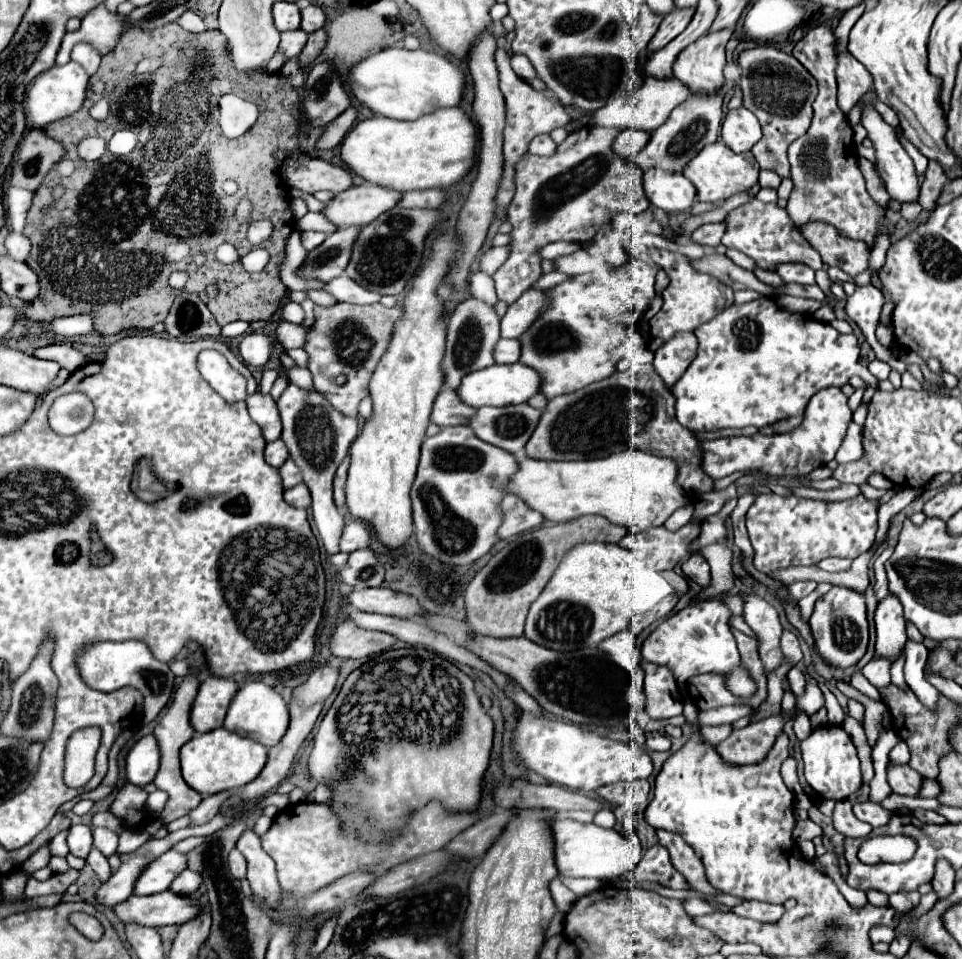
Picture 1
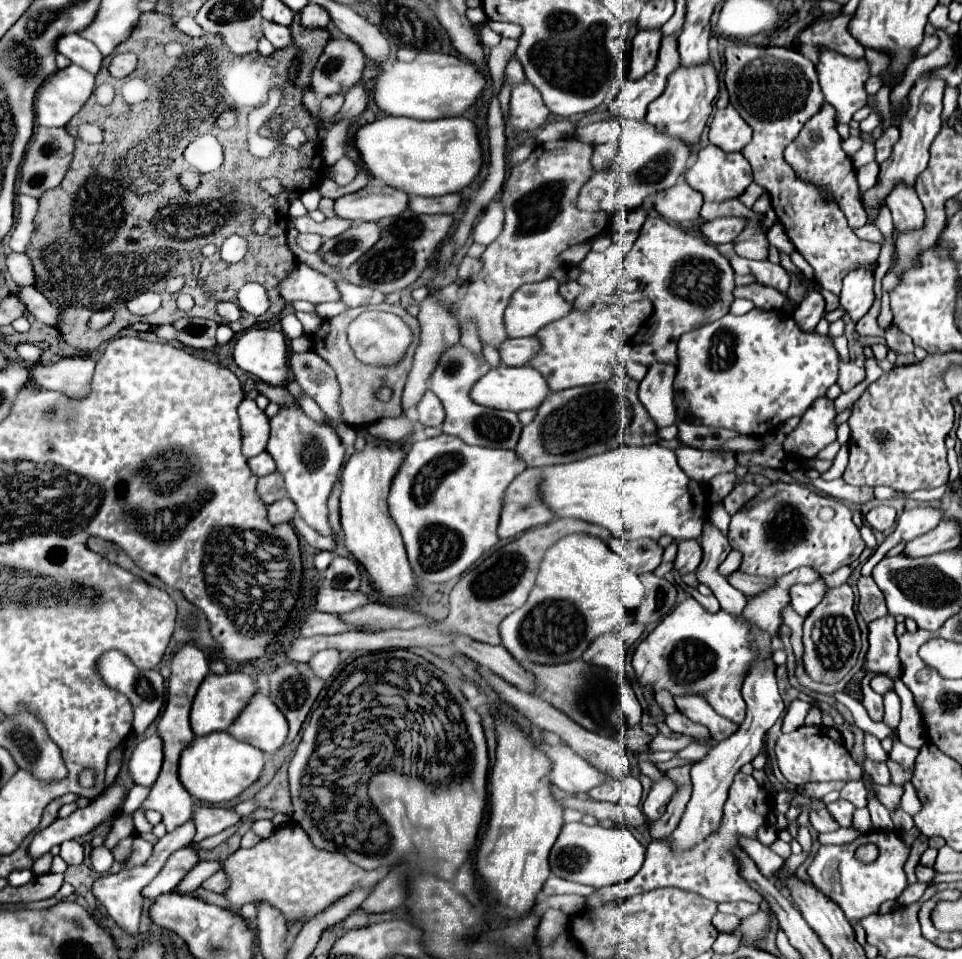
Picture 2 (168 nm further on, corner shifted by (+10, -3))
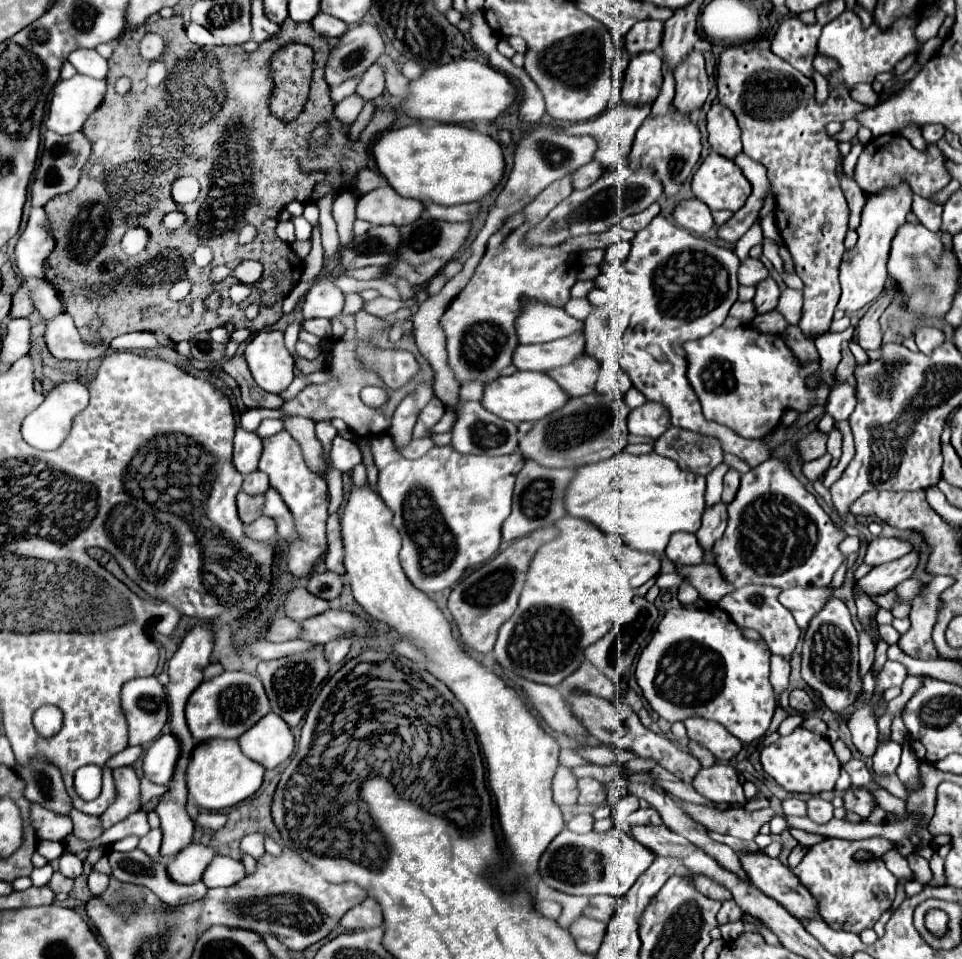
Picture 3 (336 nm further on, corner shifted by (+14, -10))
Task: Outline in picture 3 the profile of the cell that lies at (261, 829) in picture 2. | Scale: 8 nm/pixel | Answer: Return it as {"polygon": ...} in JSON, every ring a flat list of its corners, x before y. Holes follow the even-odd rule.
{"polygon":[[246,835,242,843,242,851,252,855,254,859,260,859,264,855,264,837,262,835]]}

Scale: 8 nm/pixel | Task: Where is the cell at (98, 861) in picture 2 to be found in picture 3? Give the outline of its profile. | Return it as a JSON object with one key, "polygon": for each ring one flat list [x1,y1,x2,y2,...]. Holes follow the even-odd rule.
{"polygon":[[92,869,92,873,88,875,88,889,90,889,90,893,92,895,102,895,106,891,106,887,108,887,108,877]]}

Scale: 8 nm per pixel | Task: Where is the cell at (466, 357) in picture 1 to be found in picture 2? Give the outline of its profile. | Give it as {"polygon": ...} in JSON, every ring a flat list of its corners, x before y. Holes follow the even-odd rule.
{"polygon":[[456,342,454,346,446,348,444,354,438,360,436,370,430,374,428,378,428,390,432,390,444,410,446,410,446,420,442,424,442,432,456,436,460,440,464,440,470,446,488,446,488,448,516,448,520,432,522,432,522,424,518,420,518,414,514,412,504,412,504,410,492,410,492,408,482,408,478,404,474,404,468,396,470,386,484,376,490,370,490,364,486,362,484,354,474,354,472,350,464,348,460,342]]}

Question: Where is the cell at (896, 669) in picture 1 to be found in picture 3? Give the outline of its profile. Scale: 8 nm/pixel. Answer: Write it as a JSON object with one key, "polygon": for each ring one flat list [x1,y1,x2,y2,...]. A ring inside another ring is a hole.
{"polygon":[[894,741,880,743,874,755,872,771,874,775,894,775,898,763,900,763,900,745]]}

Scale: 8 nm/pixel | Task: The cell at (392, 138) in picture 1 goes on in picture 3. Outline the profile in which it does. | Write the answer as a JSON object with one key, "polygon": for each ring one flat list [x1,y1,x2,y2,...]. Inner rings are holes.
{"polygon":[[416,123,390,129,374,143,372,155,380,173,398,195,438,205,462,205,484,199,500,185,506,167,500,143,474,129,448,123]]}

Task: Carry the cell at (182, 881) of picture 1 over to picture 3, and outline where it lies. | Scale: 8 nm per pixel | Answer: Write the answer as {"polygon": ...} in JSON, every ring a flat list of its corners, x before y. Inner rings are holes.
{"polygon":[[216,855,216,859,210,863,210,867,204,873,204,885,208,887,230,887,246,877,244,863,232,857]]}

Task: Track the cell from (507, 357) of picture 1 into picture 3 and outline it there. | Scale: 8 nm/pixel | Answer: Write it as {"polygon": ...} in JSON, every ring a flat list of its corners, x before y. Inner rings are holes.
{"polygon":[[570,335,568,339,558,339,542,345,520,345,516,347,516,355,512,355,512,363,518,369,528,371,550,371,554,367,562,367,572,363,584,351,584,335]]}

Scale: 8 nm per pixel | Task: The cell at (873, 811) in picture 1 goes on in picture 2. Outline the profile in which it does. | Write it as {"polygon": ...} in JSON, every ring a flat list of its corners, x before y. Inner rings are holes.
{"polygon":[[836,800,832,804,828,804,828,810,832,812,832,816,836,818,836,822,840,826,852,826,852,816,854,816,854,806,848,800]]}

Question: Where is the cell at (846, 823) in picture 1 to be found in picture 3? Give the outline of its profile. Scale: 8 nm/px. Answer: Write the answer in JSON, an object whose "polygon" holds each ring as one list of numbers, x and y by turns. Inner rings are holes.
{"polygon":[[788,797,788,799,782,799,780,805,782,805,782,811,786,815,802,815,804,817,804,801,802,799]]}

